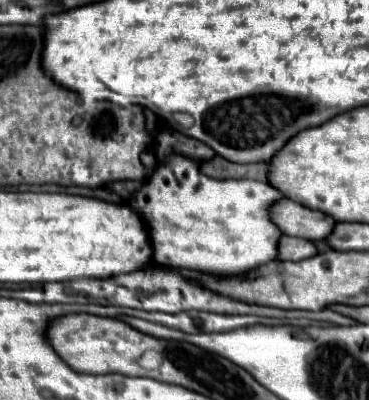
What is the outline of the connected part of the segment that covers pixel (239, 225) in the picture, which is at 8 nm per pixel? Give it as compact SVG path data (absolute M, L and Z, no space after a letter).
M171 155L129 203L137 217L147 223L155 263L207 275L235 277L277 259L277 245L283 231L271 221L269 211L281 199L285 195L269 183L245 179L217 181L205 177L195 161Z

